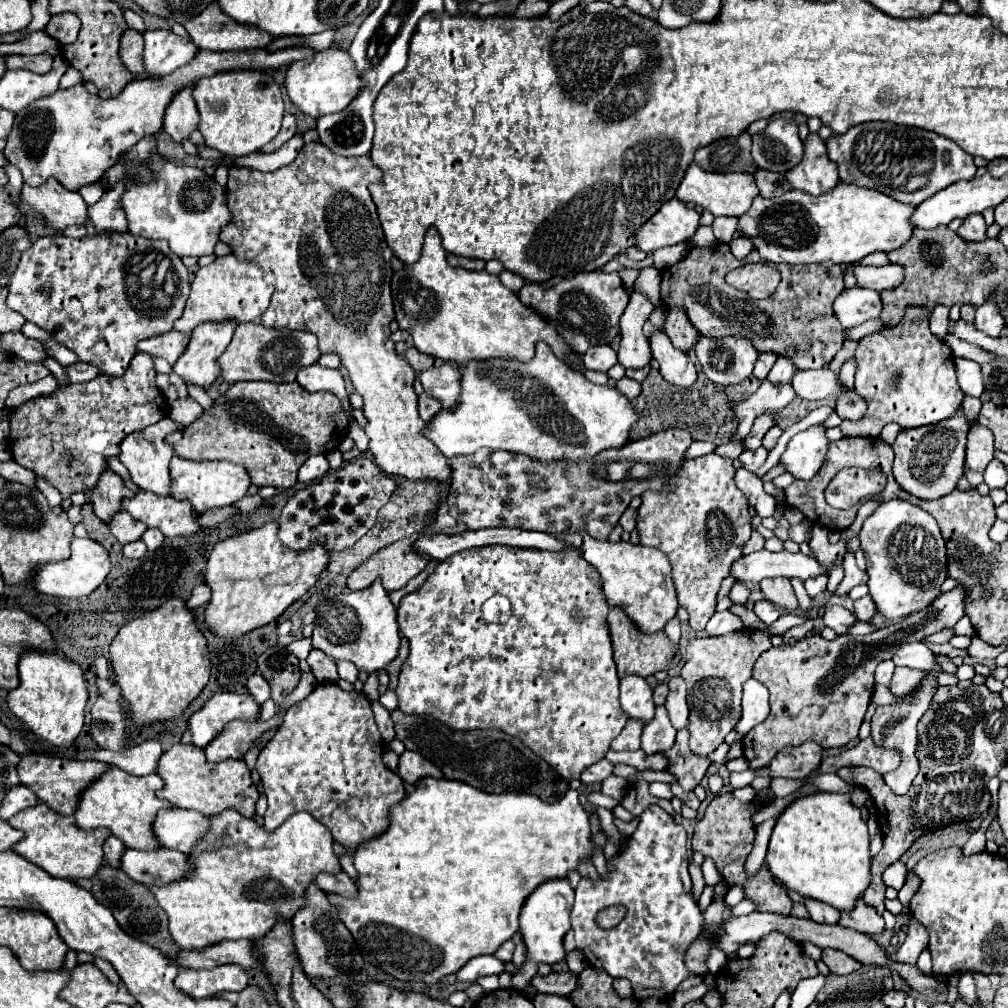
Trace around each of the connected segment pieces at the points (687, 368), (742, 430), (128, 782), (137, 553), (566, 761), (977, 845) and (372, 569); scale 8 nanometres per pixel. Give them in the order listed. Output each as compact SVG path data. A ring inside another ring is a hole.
M653 332L649 338L651 354L659 362L661 376L675 386L691 386L697 378L697 370L691 364L689 356L677 348L673 348L671 340L663 332Z
M765 380L761 384L761 388L751 398L747 398L745 402L739 402L735 406L735 412L739 416L739 426L737 426L737 432L733 434L731 440L741 442L749 434L753 420L759 414L763 414L767 410L785 408L793 398L795 398L795 390L793 390L791 382L789 384L773 384L773 382Z
M107 764L107 766L109 768L81 792L81 798L73 812L77 826L79 828L99 828L99 826L109 828L127 848L137 848L137 850L159 848L151 832L153 816L157 814L159 808L171 806L153 794L155 790L163 788L163 780L157 774L131 776L125 770L117 768L115 764Z
M141 540L129 542L129 544L123 546L123 554L125 554L127 558L141 558L145 552L147 552L147 548L145 548L145 544L143 544Z
M483 546L483 548L469 548L469 550L463 550L463 552L457 552L453 556L449 556L447 560L443 560L435 572L425 580L425 584L421 588L417 588L415 592L403 596L403 600L399 602L399 612L397 612L397 622L399 622L399 630L401 634L409 640L409 656L407 660L403 662L401 666L401 674L399 674L399 684L397 684L397 698L399 698L399 710L405 712L405 714L427 714L427 716L433 716L435 720L447 724L451 730L455 732L465 732L465 730L501 730L509 736L515 736L519 738L525 746L529 746L537 756L541 756L547 764L553 764L553 768L565 778L565 780L573 780L573 778L579 778L579 774L589 768L593 762L601 760L605 756L605 752L609 750L611 746L611 740L623 730L625 722L627 722L627 716L623 712L623 708L619 706L619 676L617 676L617 670L615 670L615 660L613 660L613 648L611 648L611 636L609 636L609 626L607 626L607 612L609 612L609 606L607 606L607 600L603 596L603 588L601 588L601 576L597 572L597 568L593 568L581 554L581 550L577 548L565 548L565 550L559 550L559 552L549 552L549 550L539 550L539 548L511 548L511 546Z
M991 798L988 815L982 821L979 829L976 832L974 832L974 834L971 835L967 843L962 847L963 854L965 854L966 856L978 854L986 850L985 833L993 820L993 815L991 812L992 807L993 801Z
M417 536L399 540L399 542L393 542L393 544L385 546L385 548L381 548L381 550L379 550L377 554L373 554L371 558L367 558L359 568L355 568L355 570L349 574L349 578L347 578L349 590L367 588L375 578L381 578L381 580L383 580L383 588L385 588L387 592L403 588L403 586L405 586L413 576L417 576L417 574L427 566L427 562L429 562L429 556L419 554L419 552L415 552L415 550L411 548L411 544L413 544L415 538L417 538Z

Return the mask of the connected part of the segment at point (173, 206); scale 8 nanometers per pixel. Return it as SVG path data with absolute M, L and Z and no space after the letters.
M151 154L151 168L155 180L149 184L129 184L123 194L123 208L133 236L167 240L175 256L203 256L213 254L221 228L233 222L227 208L225 188L207 172L191 166L179 166L159 154Z

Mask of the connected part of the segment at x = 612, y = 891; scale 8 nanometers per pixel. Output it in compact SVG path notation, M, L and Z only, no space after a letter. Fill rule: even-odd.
M649 806L639 816L637 830L627 838L627 844L621 848L619 854L613 856L611 864L607 864L609 874L599 880L581 878L579 886L575 888L575 906L571 910L571 928L575 932L577 948L583 950L587 962L595 968L605 970L613 978L627 978L633 986L633 996L637 1000L647 998L669 998L677 986L693 976L693 972L685 964L685 954L693 942L705 932L705 916L693 896L691 878L687 872L687 832L681 824L673 820L663 808ZM607 906L625 906L625 918L609 930L603 930L597 924L597 914Z

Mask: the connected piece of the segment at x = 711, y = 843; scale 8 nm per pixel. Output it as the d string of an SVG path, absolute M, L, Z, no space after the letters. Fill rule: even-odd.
M729 792L721 794L721 796L715 796L711 800L711 804L707 806L705 816L695 826L695 834L693 834L693 844L691 846L693 846L693 850L699 850L701 854L713 858L713 862L715 862L717 870L723 874L727 886L741 884L743 888L779 888L765 868L761 868L757 872L757 876L753 876L749 880L747 880L745 870L743 870L745 858L749 856L749 852L753 848L755 826L751 824L751 814L755 810L759 810L757 802L747 802L747 804L739 802Z

